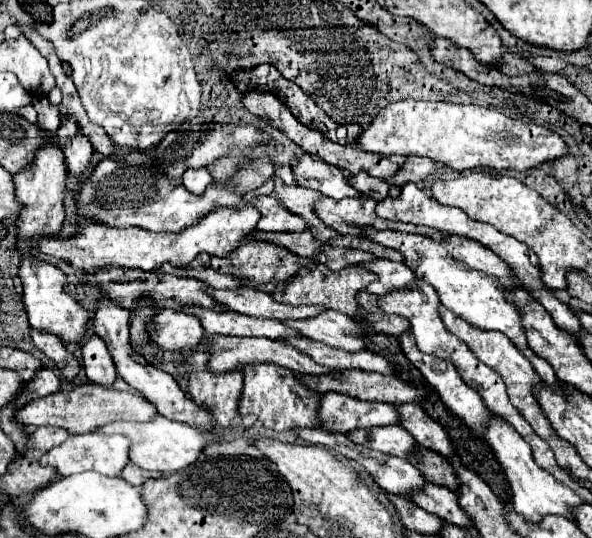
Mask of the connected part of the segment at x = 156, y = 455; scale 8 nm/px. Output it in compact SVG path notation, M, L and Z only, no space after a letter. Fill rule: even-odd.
M157 415L149 423L115 421L115 423L101 427L99 433L109 433L109 435L123 433L123 435L127 435L131 439L131 451L129 451L131 463L135 463L147 471L161 471L165 475L183 471L185 467L193 465L197 461L197 457L205 451L205 445L207 445L207 441L199 429L189 429L189 425L169 421L167 417L161 417L161 415Z

